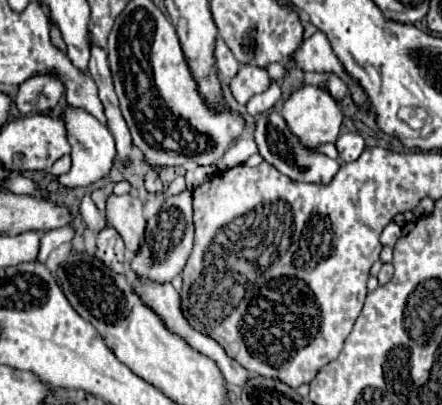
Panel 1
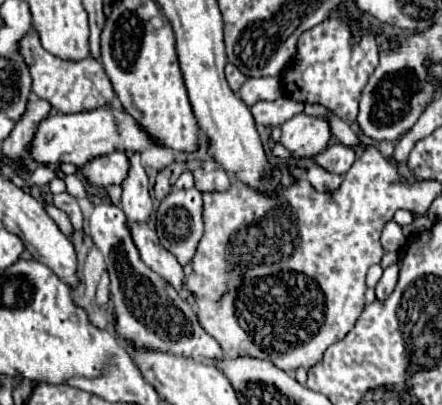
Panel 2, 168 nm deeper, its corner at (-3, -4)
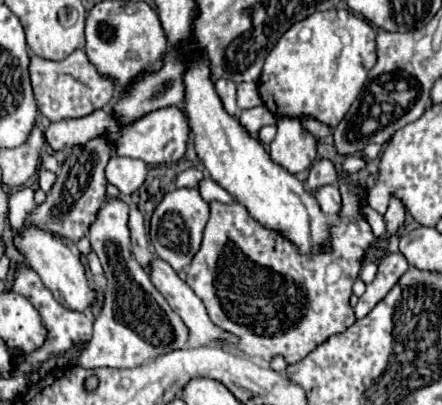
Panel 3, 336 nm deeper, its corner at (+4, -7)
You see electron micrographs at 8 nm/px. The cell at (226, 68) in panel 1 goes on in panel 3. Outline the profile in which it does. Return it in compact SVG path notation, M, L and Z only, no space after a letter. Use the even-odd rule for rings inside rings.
M218 79L218 81L214 83L214 87L216 87L218 97L222 99L224 109L226 109L232 117L236 117L236 115L240 113L238 107L236 107L236 85L234 85L232 81L228 81L228 79Z

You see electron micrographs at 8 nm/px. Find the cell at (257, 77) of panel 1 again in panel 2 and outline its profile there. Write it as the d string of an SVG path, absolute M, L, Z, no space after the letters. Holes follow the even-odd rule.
M247 78L239 90L241 100L247 106L253 106L259 100L277 100L281 96L279 78Z

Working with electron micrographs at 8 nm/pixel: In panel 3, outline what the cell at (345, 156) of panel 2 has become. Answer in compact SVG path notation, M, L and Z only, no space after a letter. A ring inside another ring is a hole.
M322 159L322 161L318 161L316 165L312 165L310 175L308 175L308 179L306 179L306 189L308 189L308 191L316 191L316 189L320 189L320 187L324 187L324 185L332 185L332 183L336 183L336 181L338 181L338 171L336 171L336 167L334 167L328 159Z

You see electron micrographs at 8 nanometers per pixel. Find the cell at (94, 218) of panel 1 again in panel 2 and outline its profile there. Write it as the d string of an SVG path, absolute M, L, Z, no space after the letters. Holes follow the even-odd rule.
M97 204L89 216L89 234L95 246L105 256L105 264L111 276L111 294L115 308L115 332L131 340L135 346L153 348L163 352L173 352L177 356L187 358L203 358L203 360L223 360L225 354L215 338L211 338L197 322L195 310L187 300L167 284L159 274L143 264L139 252L131 240L127 228L125 212L111 204Z

